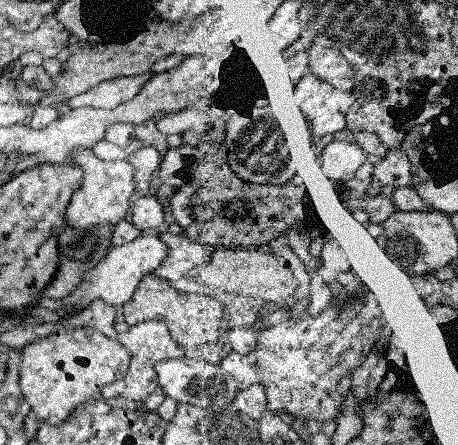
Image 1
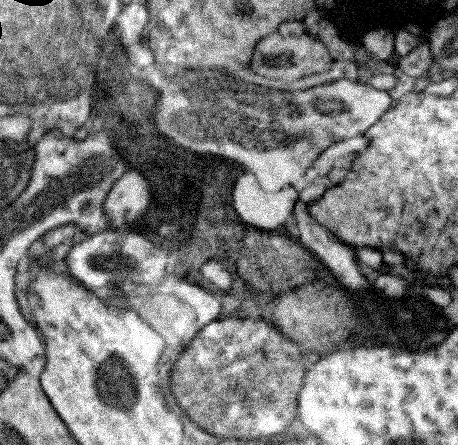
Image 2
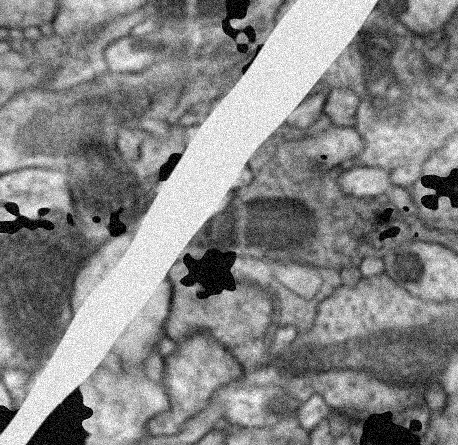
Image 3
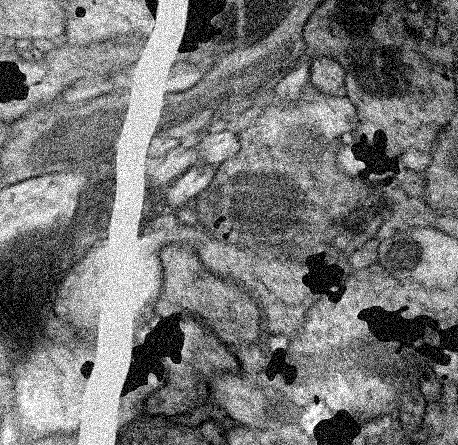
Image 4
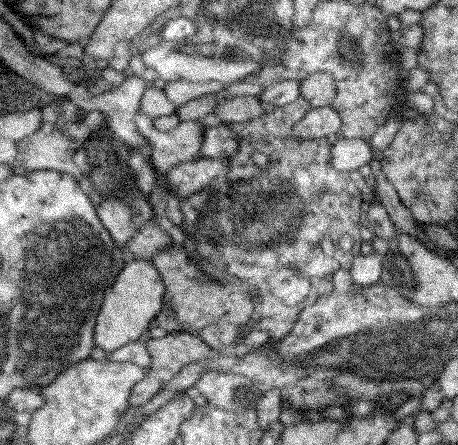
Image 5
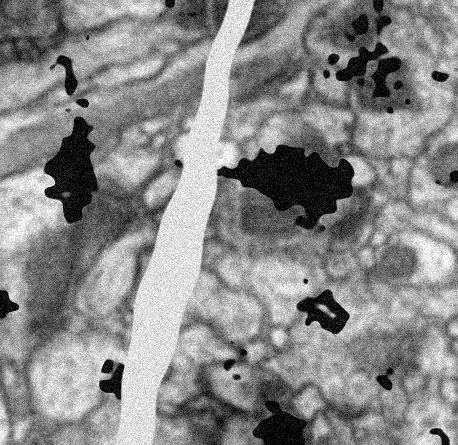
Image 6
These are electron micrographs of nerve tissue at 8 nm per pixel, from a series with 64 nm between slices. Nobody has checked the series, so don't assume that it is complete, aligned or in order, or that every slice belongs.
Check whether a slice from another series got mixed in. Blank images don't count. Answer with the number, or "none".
2

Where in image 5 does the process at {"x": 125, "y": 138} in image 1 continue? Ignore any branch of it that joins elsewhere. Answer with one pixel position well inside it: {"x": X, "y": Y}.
{"x": 145, "y": 176}

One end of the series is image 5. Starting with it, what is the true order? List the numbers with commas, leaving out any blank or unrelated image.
5, 3, 4, 6, 1

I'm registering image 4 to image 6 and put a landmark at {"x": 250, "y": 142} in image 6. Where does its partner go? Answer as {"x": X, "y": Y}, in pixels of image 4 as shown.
{"x": 245, "y": 132}

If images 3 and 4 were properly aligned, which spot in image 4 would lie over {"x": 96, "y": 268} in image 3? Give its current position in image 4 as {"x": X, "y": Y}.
{"x": 86, "y": 273}

